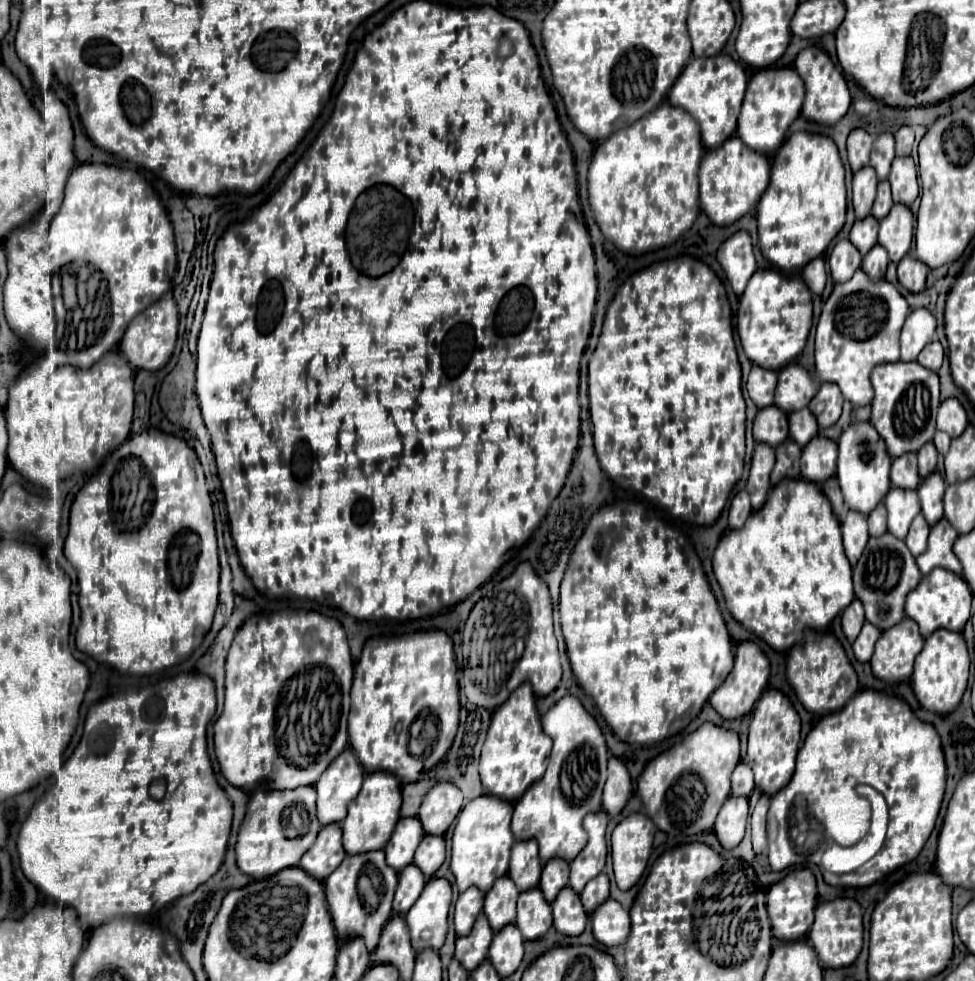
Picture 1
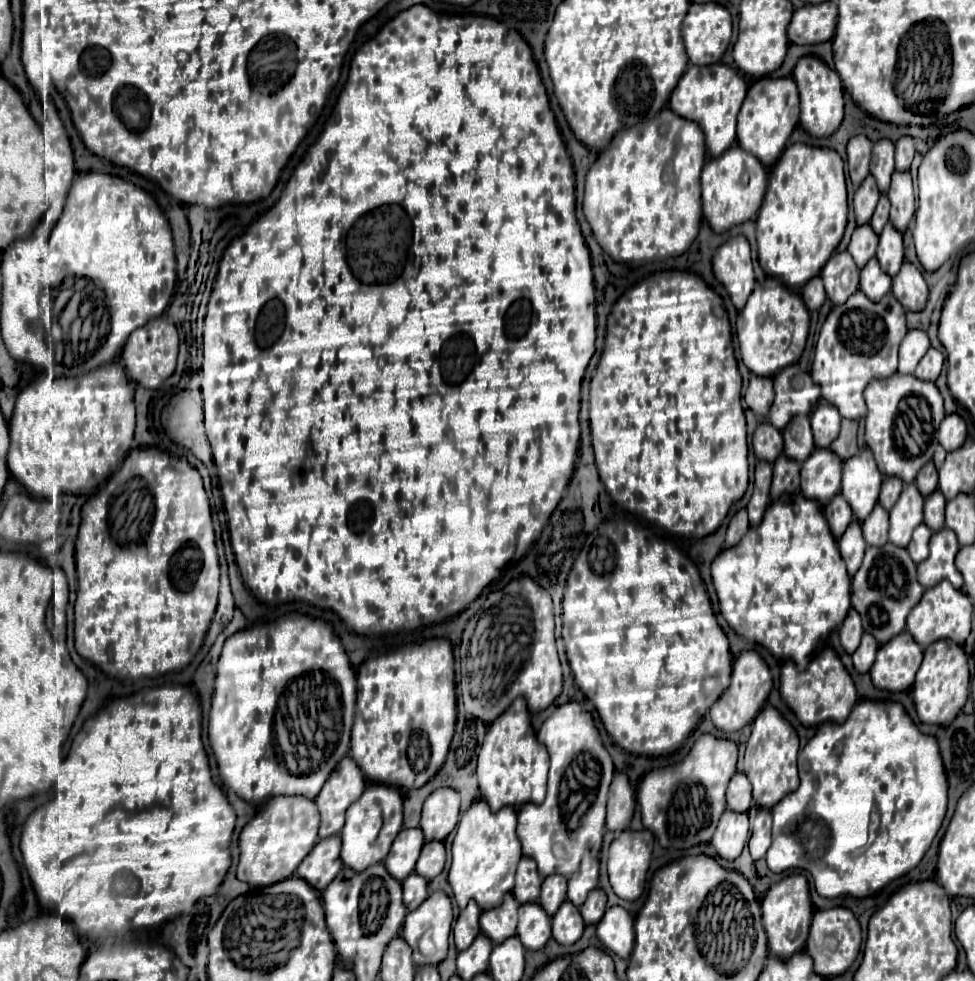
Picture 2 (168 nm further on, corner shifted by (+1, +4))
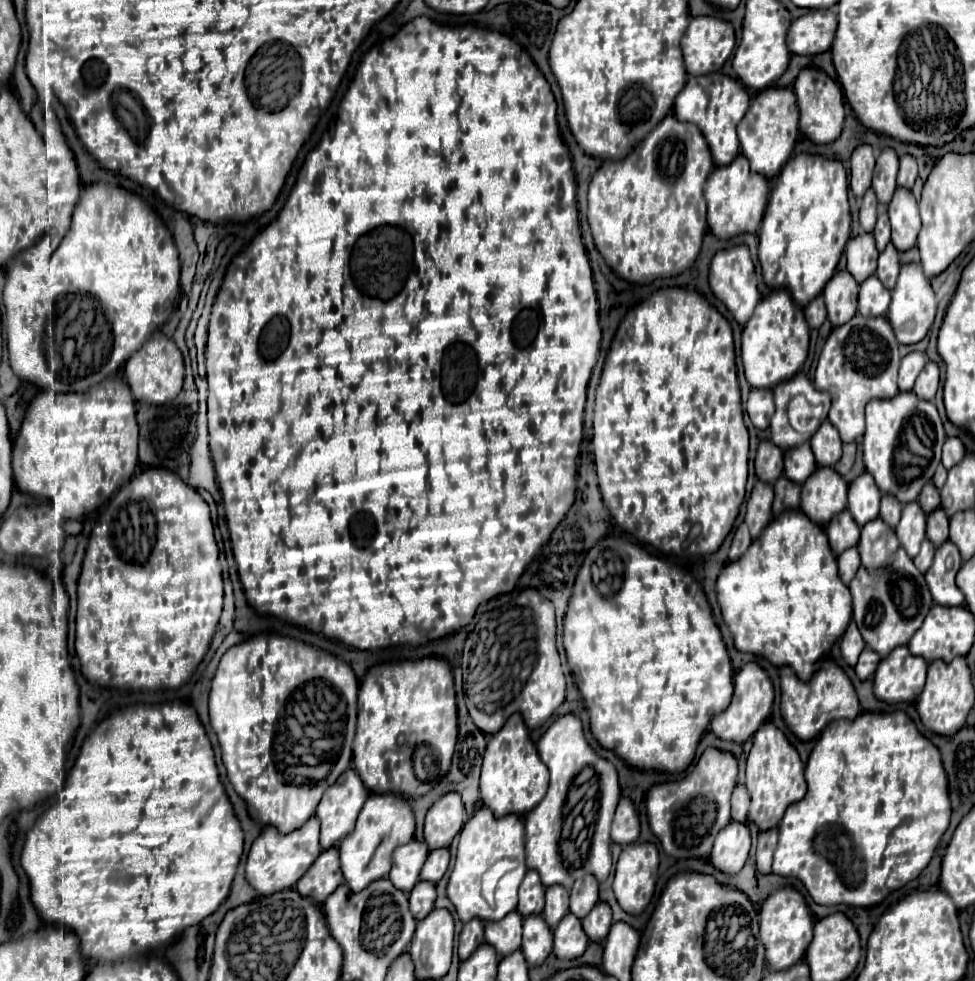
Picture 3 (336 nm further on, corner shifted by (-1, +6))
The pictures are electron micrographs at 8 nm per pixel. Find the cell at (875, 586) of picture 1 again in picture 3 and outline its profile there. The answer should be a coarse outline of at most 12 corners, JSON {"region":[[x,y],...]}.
{"region":[[902,548],[848,588],[866,646],[906,646],[934,604]]}

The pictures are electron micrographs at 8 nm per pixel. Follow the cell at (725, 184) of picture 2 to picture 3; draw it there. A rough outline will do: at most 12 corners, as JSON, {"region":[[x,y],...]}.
{"region":[[740,154],[704,186],[708,228],[756,234],[768,182]]}

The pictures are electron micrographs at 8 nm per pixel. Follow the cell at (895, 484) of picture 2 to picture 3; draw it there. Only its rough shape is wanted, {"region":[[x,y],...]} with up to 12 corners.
{"region":[[882,498],[880,518],[896,528],[902,516],[896,498]]}

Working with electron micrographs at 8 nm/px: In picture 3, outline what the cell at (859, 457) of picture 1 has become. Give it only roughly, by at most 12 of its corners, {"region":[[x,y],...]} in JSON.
{"region":[[864,472],[848,488],[858,526],[878,518],[880,490]]}

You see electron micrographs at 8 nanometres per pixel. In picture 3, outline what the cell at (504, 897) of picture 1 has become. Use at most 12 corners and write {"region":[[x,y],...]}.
{"region":[[522,916],[486,922],[486,942],[500,958],[520,950]]}

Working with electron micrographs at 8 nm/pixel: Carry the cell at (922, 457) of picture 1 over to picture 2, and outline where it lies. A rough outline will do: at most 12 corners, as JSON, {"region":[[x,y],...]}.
{"region":[[932,460],[920,468],[914,484],[928,496],[938,488]]}

